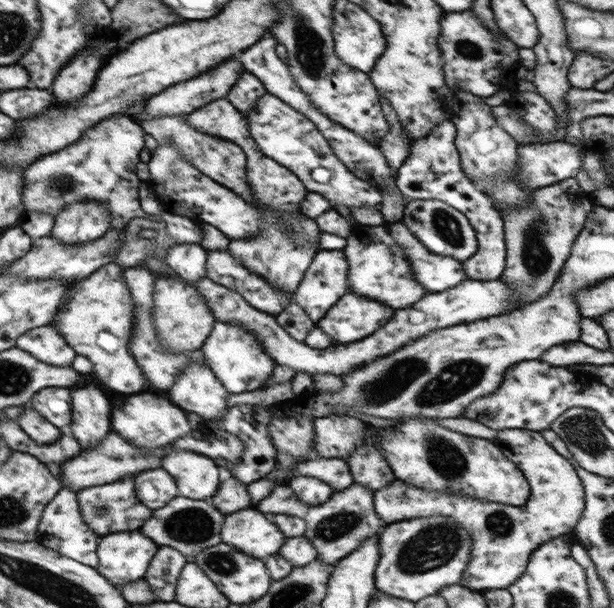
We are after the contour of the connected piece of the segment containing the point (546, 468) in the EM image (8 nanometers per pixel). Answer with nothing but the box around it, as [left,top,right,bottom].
[374,429,584,592]

